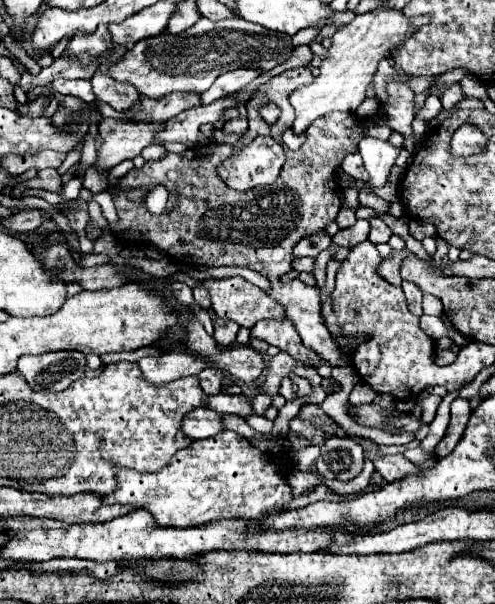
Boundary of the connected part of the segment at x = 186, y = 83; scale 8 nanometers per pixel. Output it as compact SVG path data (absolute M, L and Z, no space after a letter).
M201 17L193 27L185 29L179 35L171 35L171 33L163 33L163 35L155 35L155 39L143 39L143 43L135 43L133 49L127 51L127 55L115 63L115 67L111 67L111 71L107 71L107 75L111 75L113 79L119 79L121 83L131 83L139 95L147 97L147 99L159 99L167 93L173 91L207 91L213 83L213 79L229 69L239 69L239 67L253 67L253 69L261 69L261 71L269 71L275 65L281 65L283 61L287 61L291 57L291 37L289 35L281 35L277 31L267 31L265 27L259 27L257 23L247 23L245 19L239 17L231 17L231 19L223 19L223 21L209 21L205 17Z

